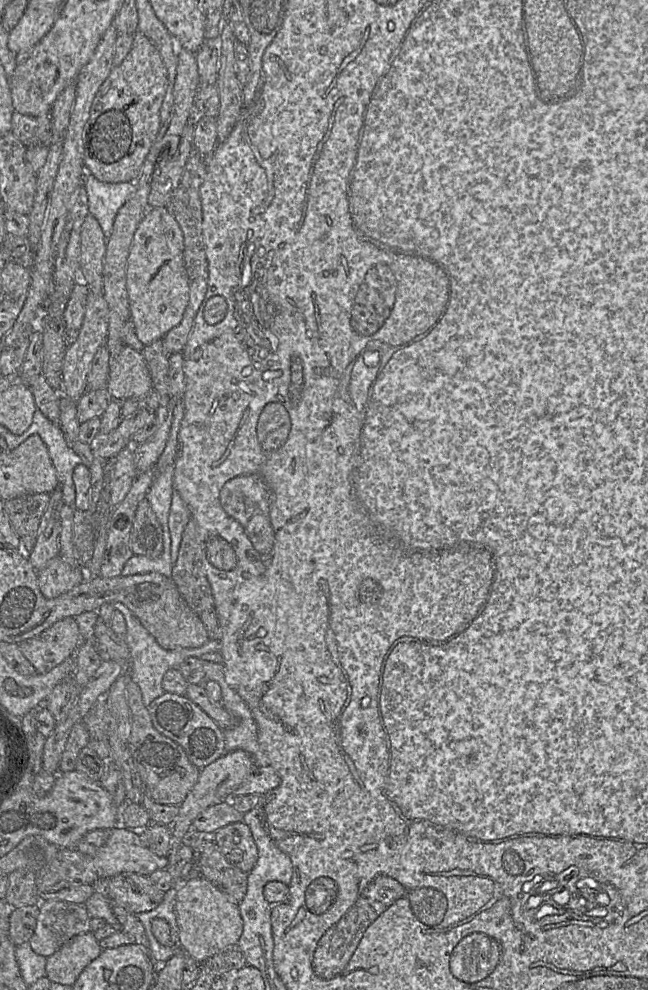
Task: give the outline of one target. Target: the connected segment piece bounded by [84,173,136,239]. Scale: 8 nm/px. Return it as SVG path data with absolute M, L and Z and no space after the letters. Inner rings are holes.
M86 173L84 186L89 214L97 219L104 236L108 239L118 210L135 193L135 182L107 183Z

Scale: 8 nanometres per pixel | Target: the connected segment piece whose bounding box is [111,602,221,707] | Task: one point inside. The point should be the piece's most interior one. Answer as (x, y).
(149, 662)

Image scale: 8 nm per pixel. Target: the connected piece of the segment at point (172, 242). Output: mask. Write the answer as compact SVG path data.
M167 207L149 208L134 233L126 266L130 318L145 346L162 339L182 320L189 302L183 252L183 232Z

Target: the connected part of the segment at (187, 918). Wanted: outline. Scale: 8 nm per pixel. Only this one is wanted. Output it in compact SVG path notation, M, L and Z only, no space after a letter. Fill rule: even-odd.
M204 877L186 879L178 887L175 915L179 928L179 947L198 963L235 946L243 932L239 904Z

